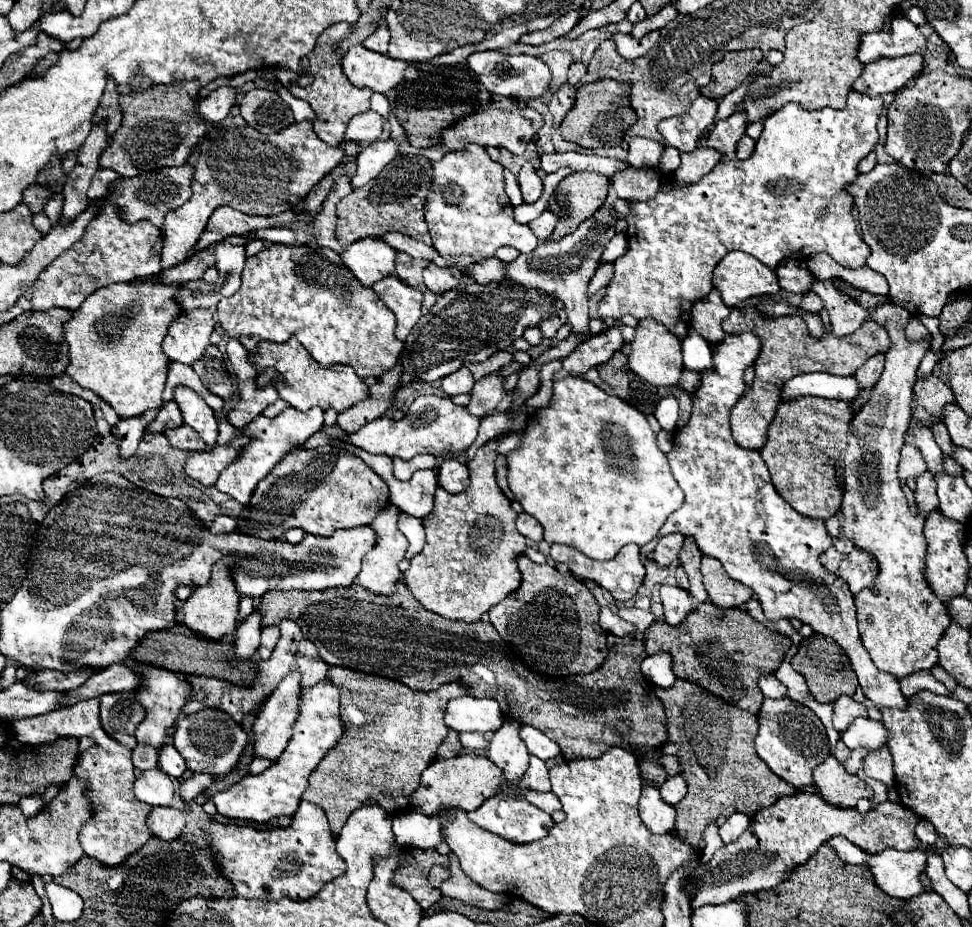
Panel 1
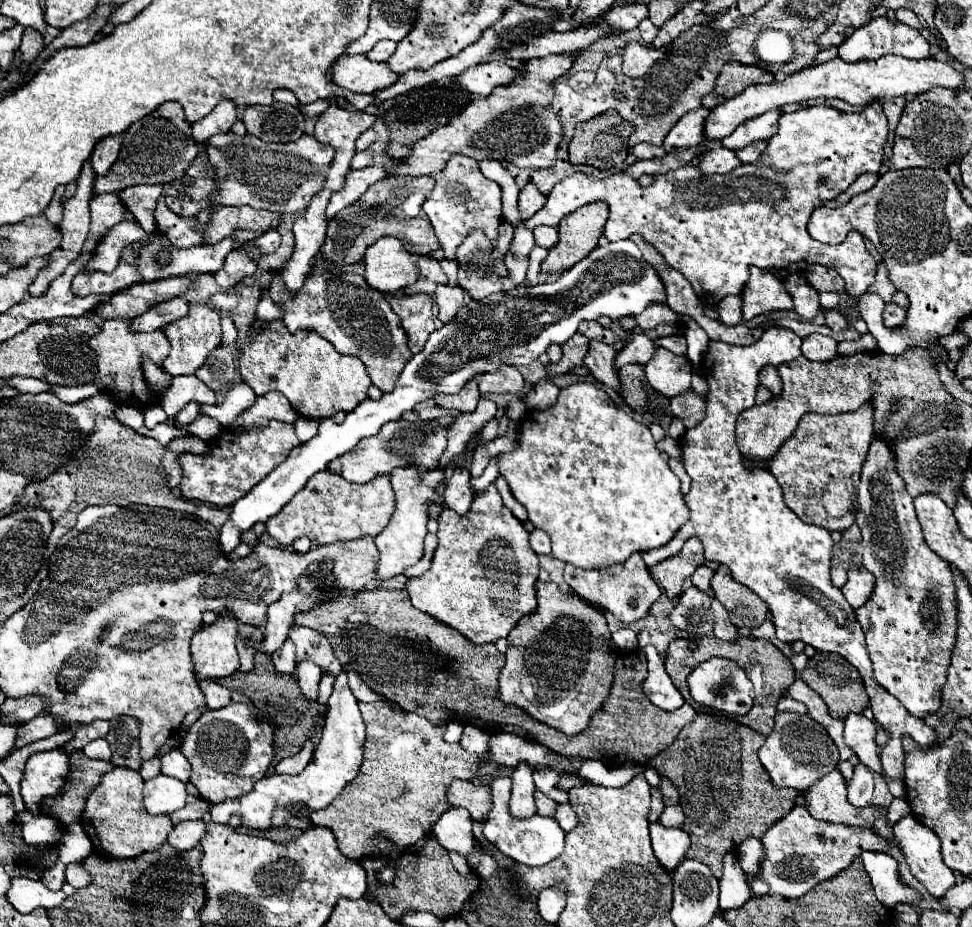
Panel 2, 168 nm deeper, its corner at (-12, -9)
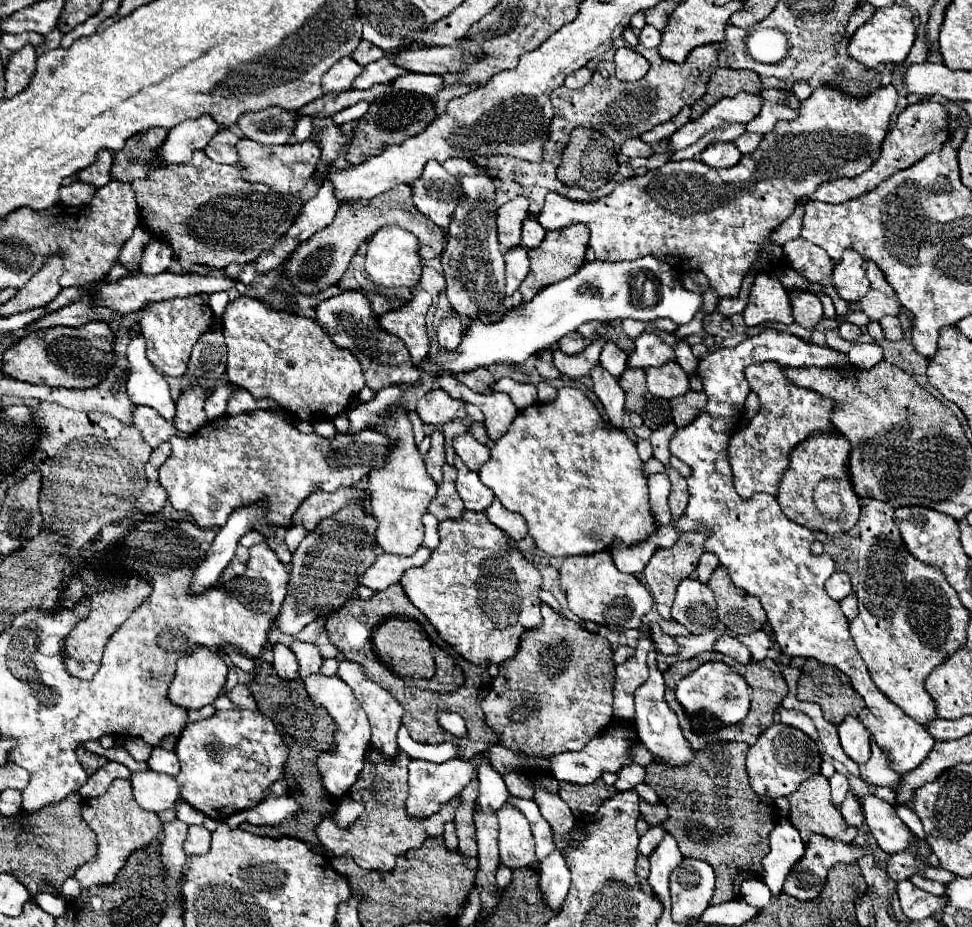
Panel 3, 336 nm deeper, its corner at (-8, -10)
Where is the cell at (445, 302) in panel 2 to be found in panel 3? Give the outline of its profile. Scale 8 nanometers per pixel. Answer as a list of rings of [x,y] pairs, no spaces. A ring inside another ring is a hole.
[[[451,313],[449,317],[441,319],[439,321],[439,327],[437,327],[437,341],[441,347],[449,347],[449,349],[455,349],[461,341],[461,331],[463,331],[463,325],[461,325],[461,319],[459,315]]]

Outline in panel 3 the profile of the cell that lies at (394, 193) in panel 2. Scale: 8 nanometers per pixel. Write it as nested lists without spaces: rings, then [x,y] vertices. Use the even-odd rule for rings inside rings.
[[[411,185],[395,187],[373,199],[355,199],[355,201],[343,203],[339,207],[333,223],[327,225],[325,229],[317,231],[317,235],[313,235],[305,243],[297,245],[295,253],[285,261],[283,271],[285,271],[285,277],[291,281],[293,289],[303,291],[303,293],[317,293],[319,289],[325,289],[325,287],[337,283],[343,277],[343,273],[347,271],[349,261],[357,253],[359,245],[365,243],[367,239],[371,239],[377,229],[389,227],[389,225],[411,231],[419,239],[419,257],[421,259],[439,257],[443,251],[441,229],[437,225],[429,223],[429,219],[425,219],[425,215],[421,215],[417,211],[417,207],[413,207],[413,201],[407,199],[407,191],[411,191]]]

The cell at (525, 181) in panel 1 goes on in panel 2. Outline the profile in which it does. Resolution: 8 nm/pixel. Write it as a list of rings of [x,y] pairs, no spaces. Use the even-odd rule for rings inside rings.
[[[527,184],[521,194],[519,194],[519,200],[517,200],[517,208],[519,208],[519,218],[521,222],[525,222],[527,218],[531,218],[535,212],[539,212],[543,206],[545,206],[545,196],[533,186],[533,184]]]

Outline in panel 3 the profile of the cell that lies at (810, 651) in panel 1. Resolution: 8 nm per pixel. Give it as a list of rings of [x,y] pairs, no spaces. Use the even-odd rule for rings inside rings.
[[[807,659],[807,663],[803,665],[801,677],[799,677],[797,697],[803,699],[803,701],[815,701],[815,703],[819,703],[821,709],[823,709],[825,719],[829,723],[835,723],[835,725],[839,725],[843,721],[843,717],[847,717],[847,715],[857,717],[861,713],[861,709],[863,709],[863,699],[853,689],[851,679],[843,671],[839,671],[837,667],[819,663],[817,659]]]

